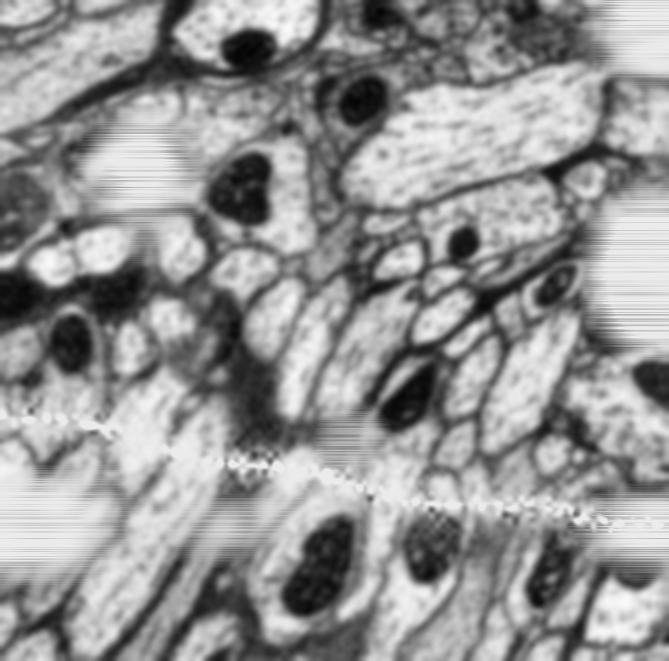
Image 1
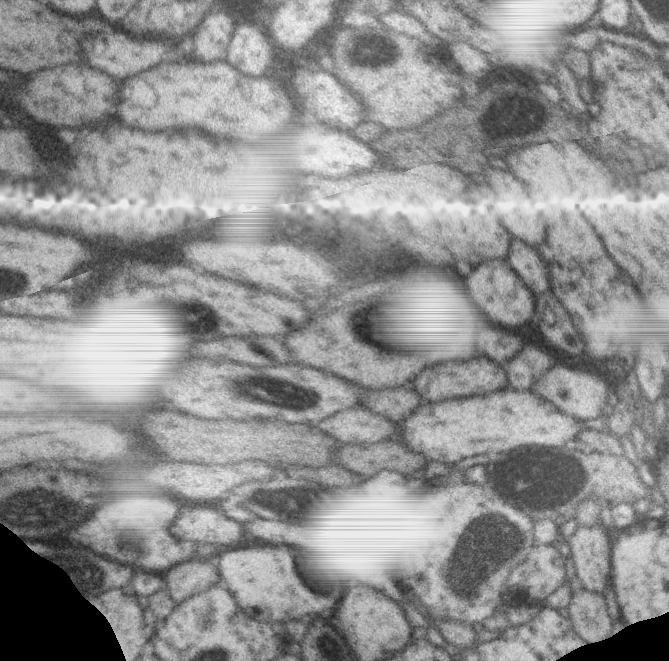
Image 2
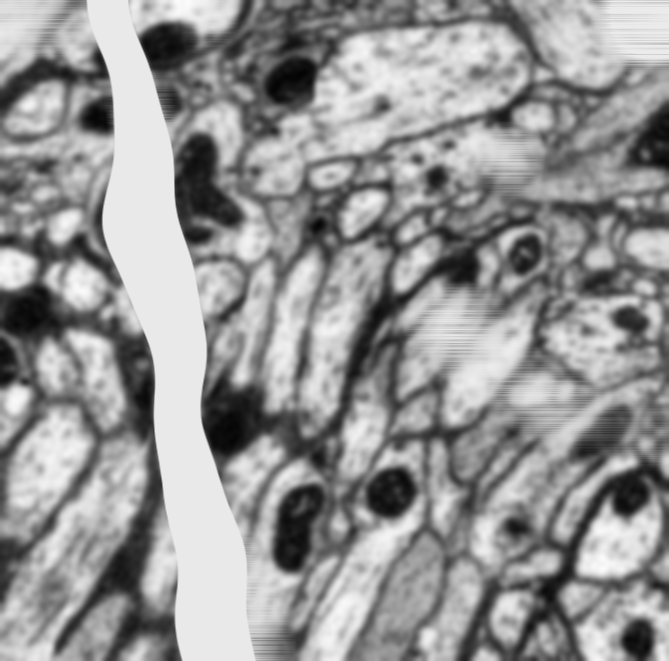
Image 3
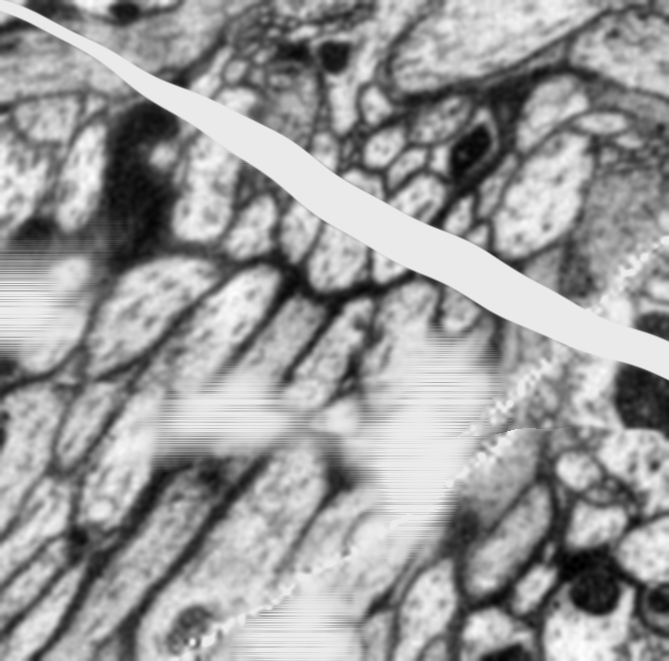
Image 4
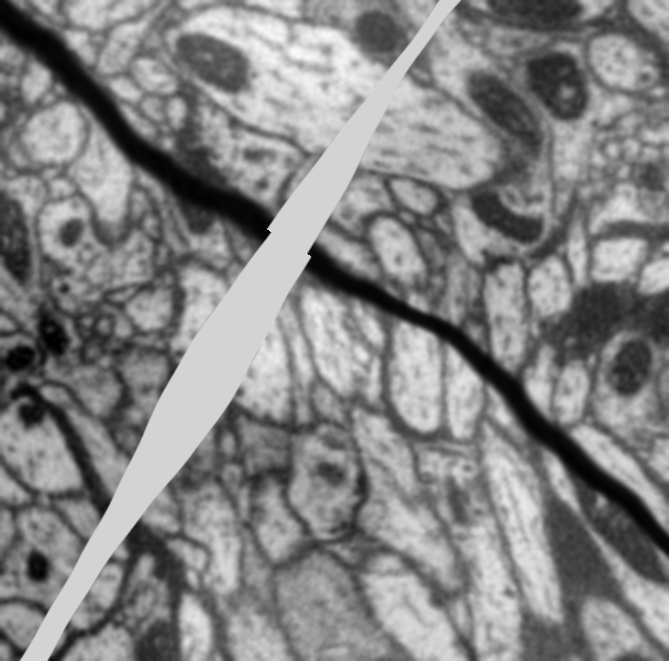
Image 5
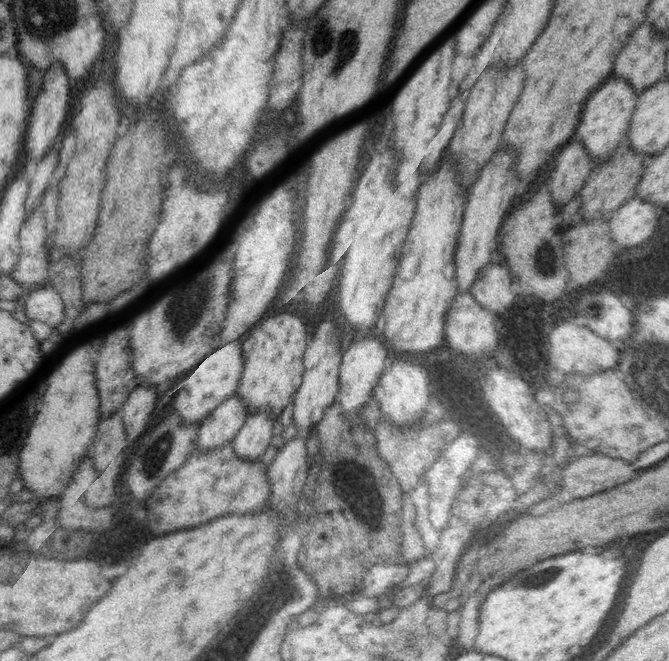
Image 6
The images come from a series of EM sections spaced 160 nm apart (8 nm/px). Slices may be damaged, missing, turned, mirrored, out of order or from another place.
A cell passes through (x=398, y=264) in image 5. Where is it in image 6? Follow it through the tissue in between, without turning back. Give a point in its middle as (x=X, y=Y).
(x=250, y=440)

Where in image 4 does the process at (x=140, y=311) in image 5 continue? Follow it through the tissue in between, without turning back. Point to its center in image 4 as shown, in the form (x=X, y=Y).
(x=578, y=471)

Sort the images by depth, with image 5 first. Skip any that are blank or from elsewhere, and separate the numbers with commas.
5, 3, 1, 2, 6, 4

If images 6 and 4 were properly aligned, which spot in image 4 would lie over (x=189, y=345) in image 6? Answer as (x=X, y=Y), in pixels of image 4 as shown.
(x=378, y=329)

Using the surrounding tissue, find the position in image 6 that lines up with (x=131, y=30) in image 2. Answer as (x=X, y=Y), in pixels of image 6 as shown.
(x=533, y=159)

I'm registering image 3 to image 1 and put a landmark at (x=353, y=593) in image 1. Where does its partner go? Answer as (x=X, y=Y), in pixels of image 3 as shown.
(x=335, y=536)

